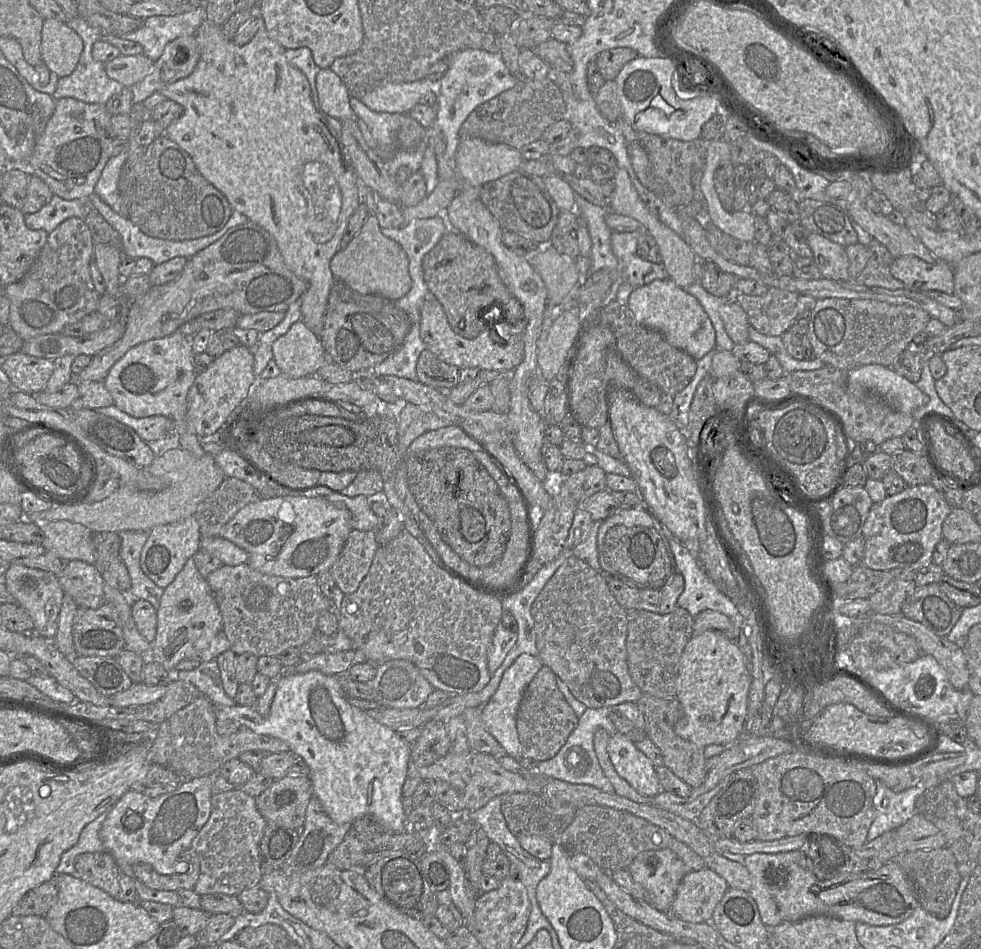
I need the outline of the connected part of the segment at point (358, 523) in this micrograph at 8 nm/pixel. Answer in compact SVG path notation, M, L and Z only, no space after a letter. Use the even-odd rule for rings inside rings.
M333 492L323 497L345 512L353 530L376 531L380 528L380 522L371 509L372 500L367 496L348 497L339 492Z

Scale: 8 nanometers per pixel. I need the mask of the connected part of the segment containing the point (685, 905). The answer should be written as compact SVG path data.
M707 867L686 873L677 889L670 914L693 923L711 923L714 909L728 887L723 877Z

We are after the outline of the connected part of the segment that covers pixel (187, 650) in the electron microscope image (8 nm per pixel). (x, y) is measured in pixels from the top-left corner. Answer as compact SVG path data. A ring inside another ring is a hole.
M194 557L187 560L174 580L164 588L156 617L156 637L147 660L162 665L168 672L182 660L209 662L230 650L219 606L206 578L198 572Z

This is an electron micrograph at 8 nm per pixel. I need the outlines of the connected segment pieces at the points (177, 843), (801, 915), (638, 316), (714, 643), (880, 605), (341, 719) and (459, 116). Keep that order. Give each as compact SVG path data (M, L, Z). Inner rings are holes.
M214 772L208 776L194 778L182 783L176 790L159 797L151 798L144 793L130 790L126 792L118 802L108 812L103 822L99 837L104 846L104 851L108 852L120 868L121 873L135 878L132 866L136 864L150 865L161 875L182 874L188 870L186 862L179 862L179 855L191 847L193 839L197 836L202 827L206 824L211 813L212 786L219 772ZM135 814L135 818L141 817L141 826L135 830L127 830L125 819Z
M802 851L754 853L745 856L744 865L752 878L749 894L768 928L818 915L888 926L906 920L920 906L910 879L893 861L876 871L841 874L827 880L817 878L812 860Z
M669 278L654 280L649 284L634 289L627 299L627 307L640 325L659 332L669 345L684 351L696 361L715 349L715 330L704 308L693 295L678 287Z
M707 630L699 635L692 635L679 661L676 699L681 706L681 716L674 725L675 733L703 749L712 744L731 745L745 729L750 685L751 678L737 640L729 639L721 631Z
M892 579L883 589L869 597L870 609L880 614L898 614L903 602L911 596L917 586L912 580Z
M285 670L283 675L277 679L276 693L267 716L261 716L253 707L238 704L234 706L214 705L214 714L216 720L236 721L241 727L246 727L255 733L275 737L286 742L290 751L299 755L308 765L310 769L309 778L313 786L313 796L319 800L325 813L335 823L351 824L360 817L370 816L388 832L398 834L405 831L407 815L405 813L405 801L403 801L402 788L408 773L408 763L412 745L404 741L398 732L375 721L366 713L351 705L348 701L348 697L343 692L339 676L326 675L317 670L308 671L302 674L288 673L288 670Z
M467 49L458 51L449 57L449 68L437 84L437 115L433 126L426 128L427 148L419 168L426 182L426 194L430 194L439 182L434 151L436 135L442 134L447 145L448 155L456 159L456 151L460 142L459 130L470 113L479 105L513 88L517 82L518 79L506 67L501 53Z

